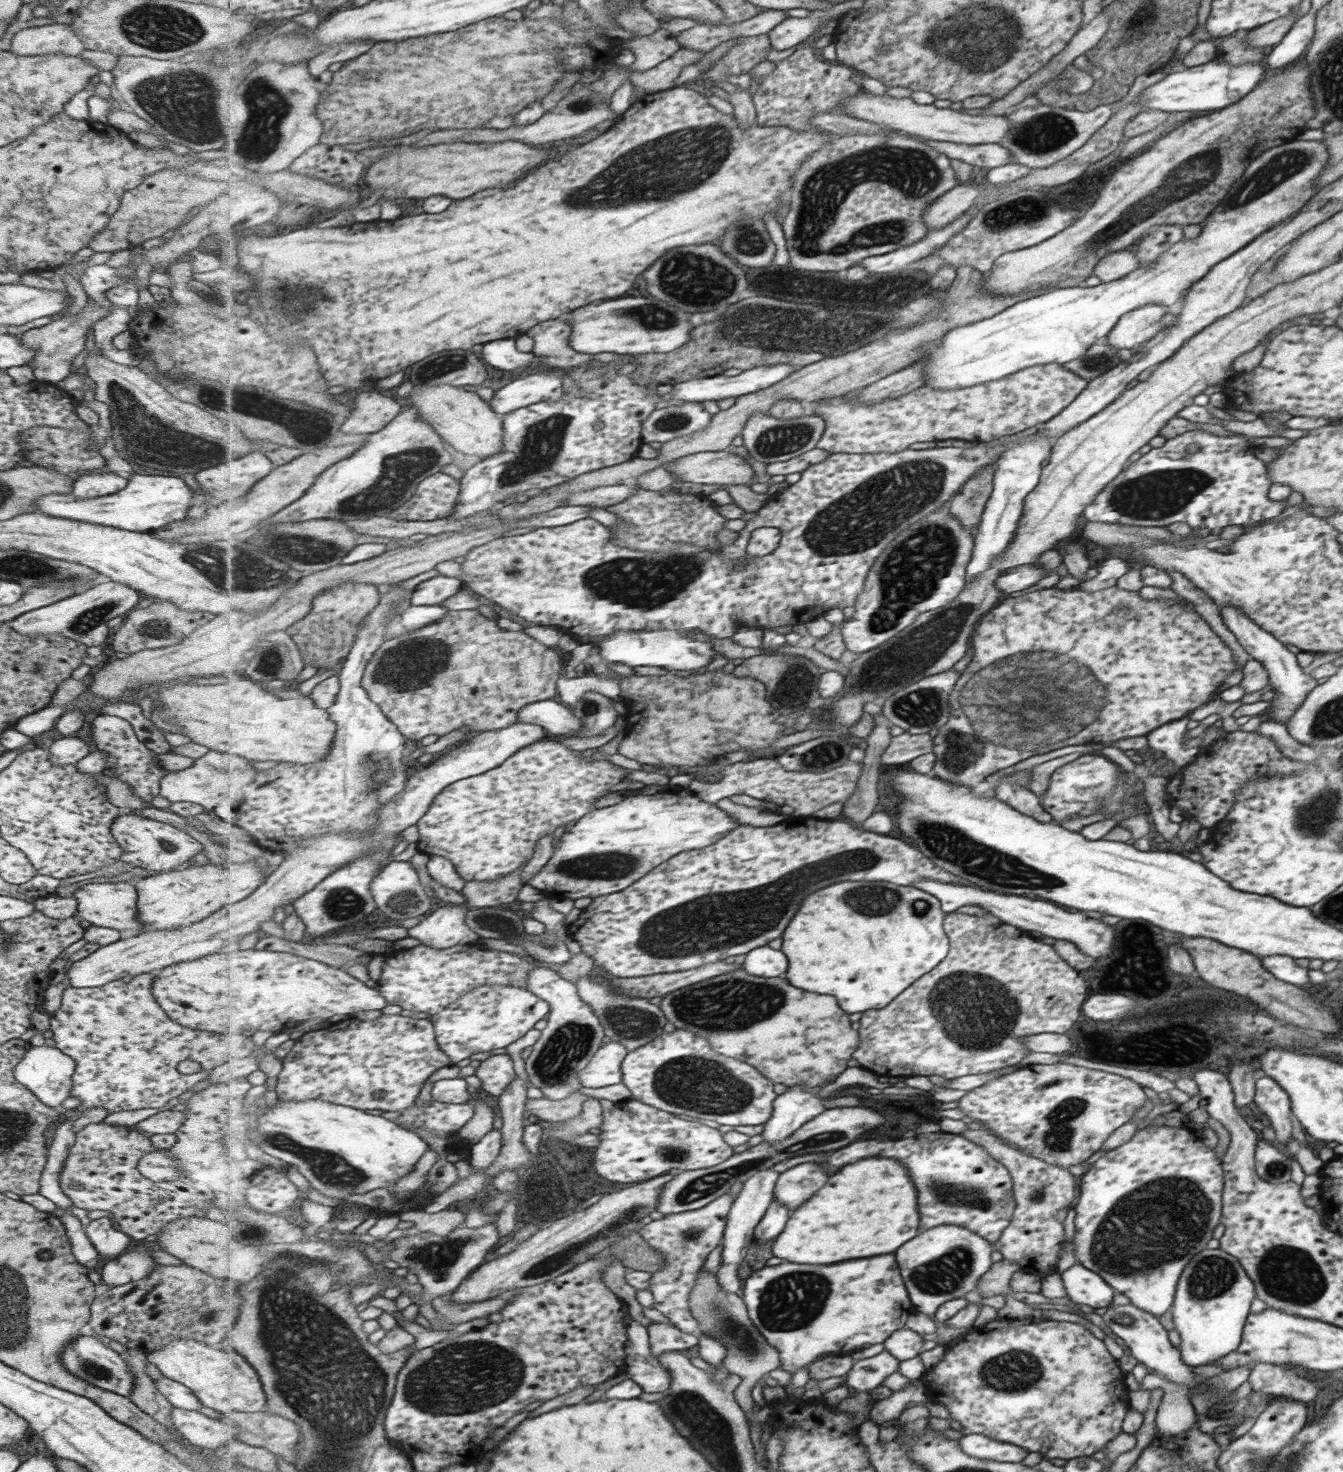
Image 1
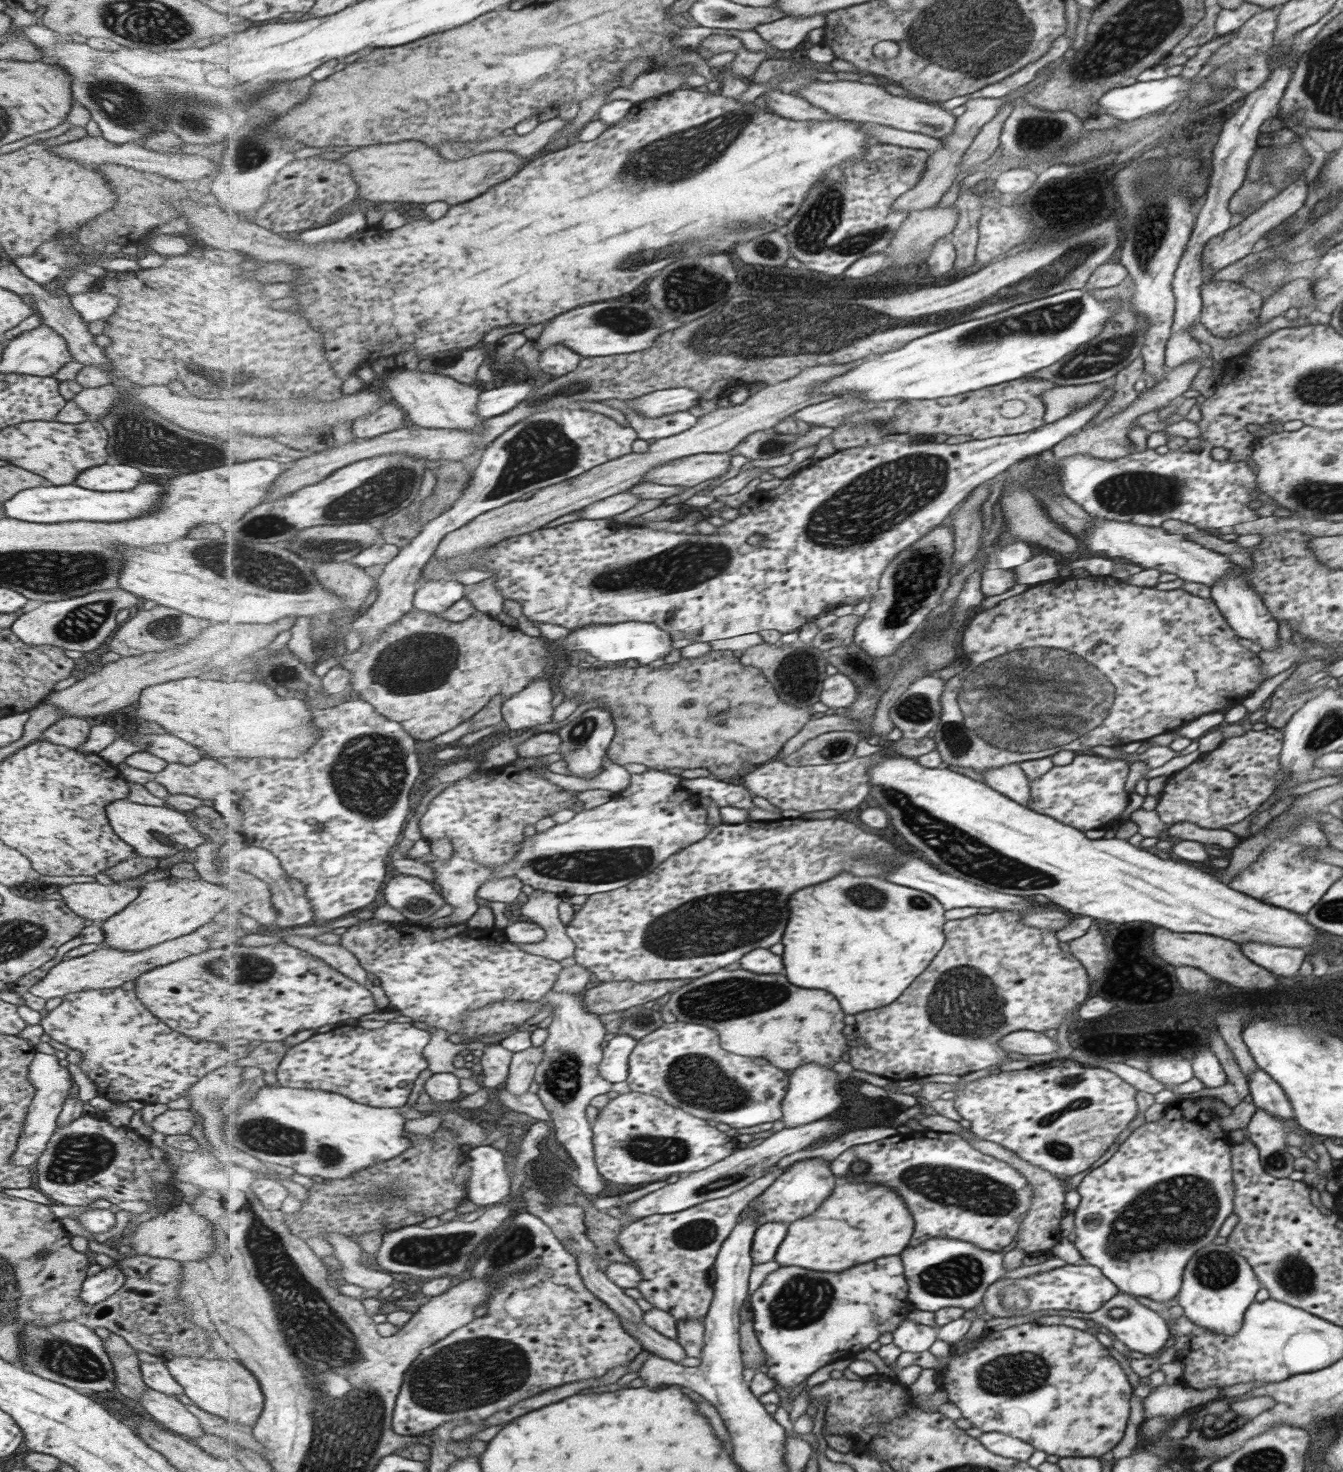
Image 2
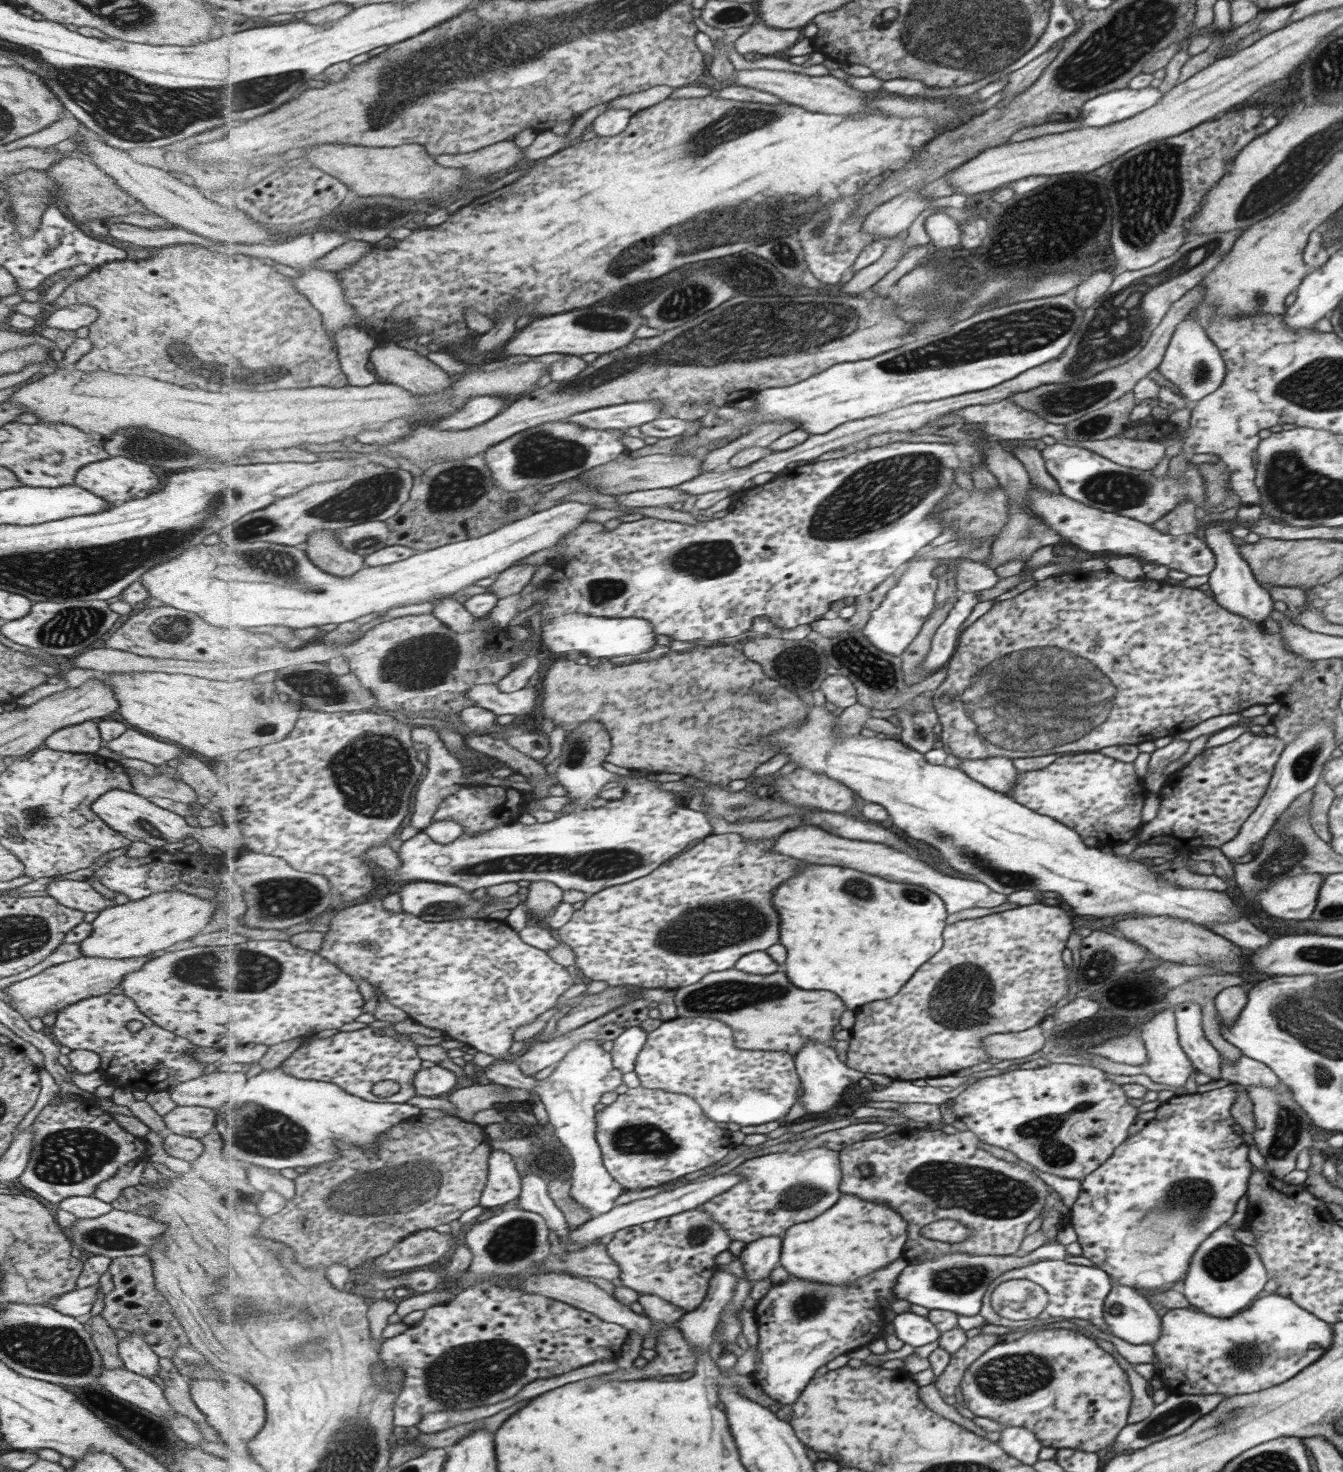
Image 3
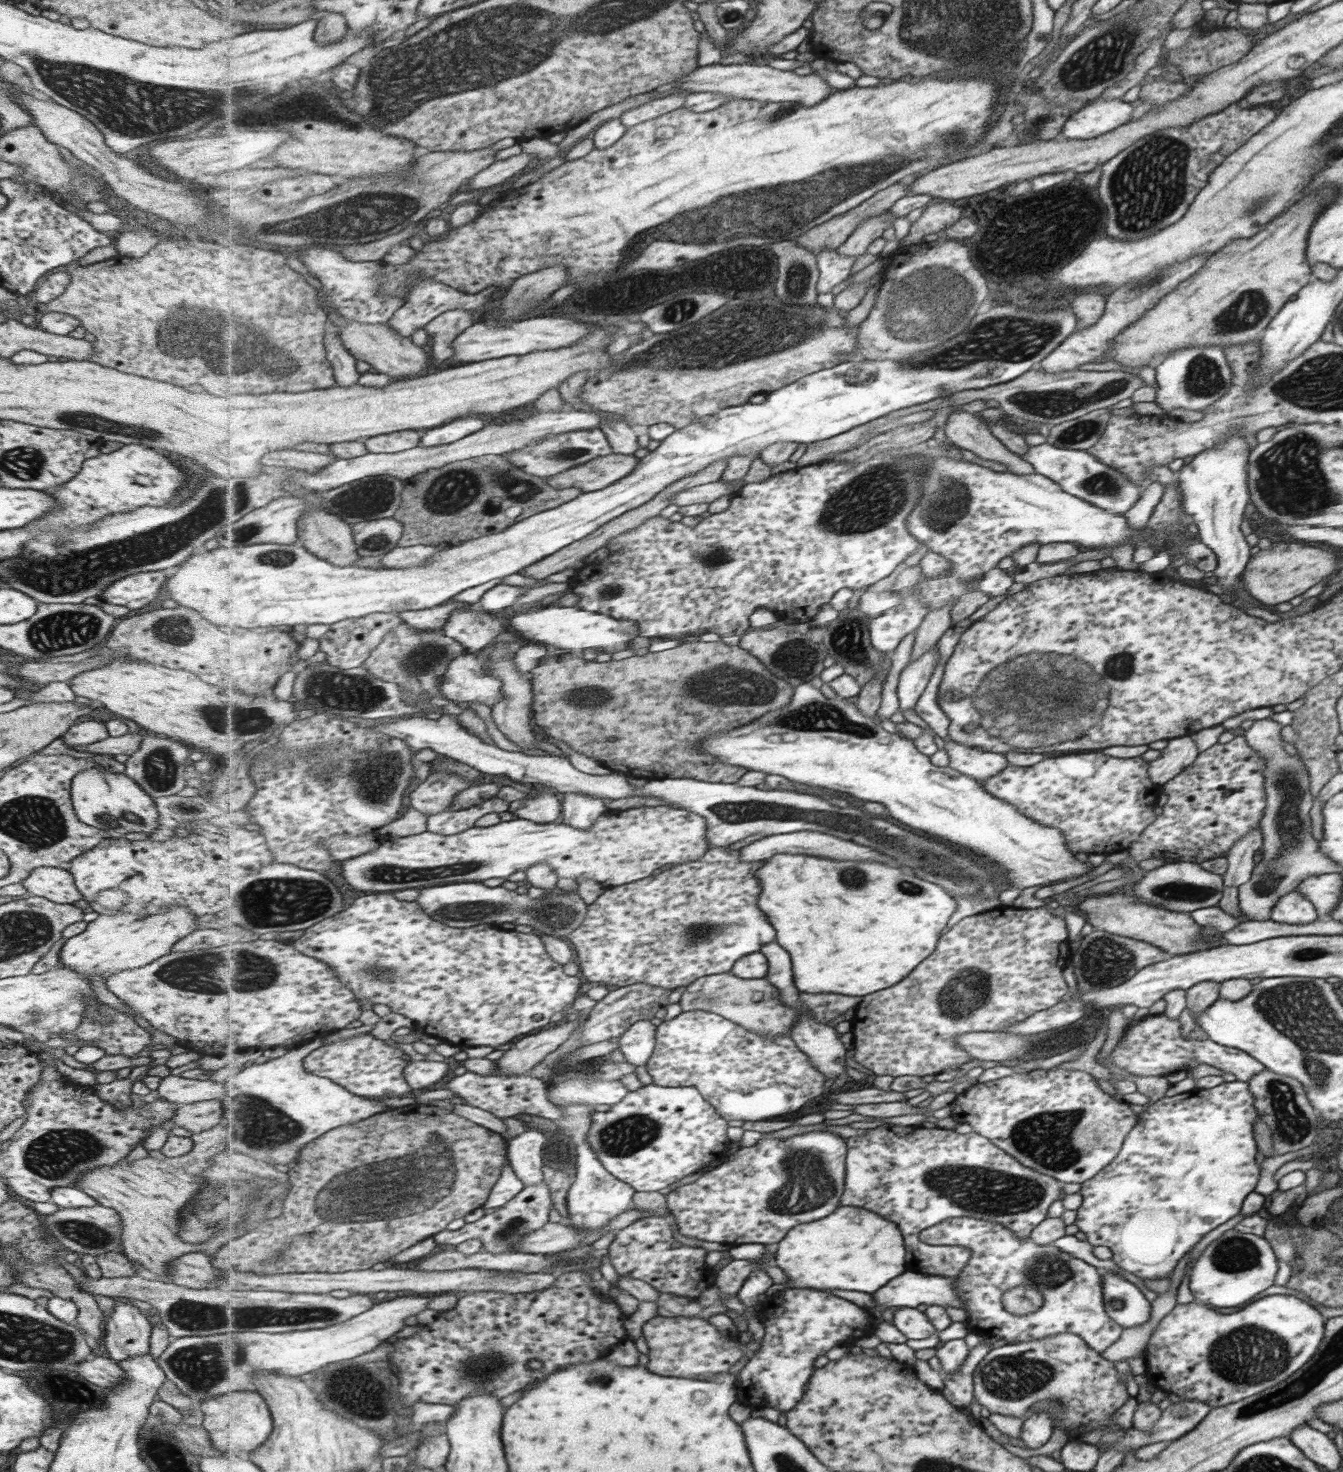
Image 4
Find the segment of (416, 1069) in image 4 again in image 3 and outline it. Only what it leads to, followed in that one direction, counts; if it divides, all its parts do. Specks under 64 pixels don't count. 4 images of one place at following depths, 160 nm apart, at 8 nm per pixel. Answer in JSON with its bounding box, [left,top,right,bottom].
[416,1064,459,1097]

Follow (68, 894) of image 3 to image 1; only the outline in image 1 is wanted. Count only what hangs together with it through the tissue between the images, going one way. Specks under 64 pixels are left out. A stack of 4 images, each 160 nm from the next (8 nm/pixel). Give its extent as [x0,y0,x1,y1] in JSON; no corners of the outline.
[72,882,143,931]

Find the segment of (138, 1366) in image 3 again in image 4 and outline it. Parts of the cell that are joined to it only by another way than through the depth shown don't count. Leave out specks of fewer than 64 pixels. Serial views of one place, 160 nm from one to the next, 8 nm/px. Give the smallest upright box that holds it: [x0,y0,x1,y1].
[103,1302,152,1361]

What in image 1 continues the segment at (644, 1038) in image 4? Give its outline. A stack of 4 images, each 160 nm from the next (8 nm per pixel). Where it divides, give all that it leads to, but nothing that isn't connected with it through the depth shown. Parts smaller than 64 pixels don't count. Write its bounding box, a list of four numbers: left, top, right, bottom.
[579,1042,630,1088]

